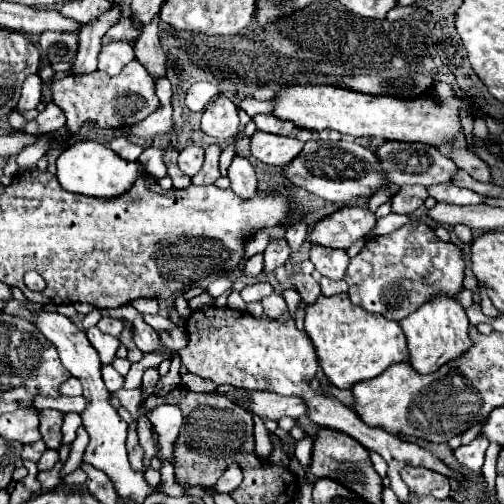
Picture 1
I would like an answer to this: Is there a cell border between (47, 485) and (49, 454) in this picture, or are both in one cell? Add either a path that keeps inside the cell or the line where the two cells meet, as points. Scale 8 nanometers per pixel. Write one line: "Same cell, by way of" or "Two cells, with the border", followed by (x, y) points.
Two cells, with the border (39, 471), (50, 470), (59, 461)

